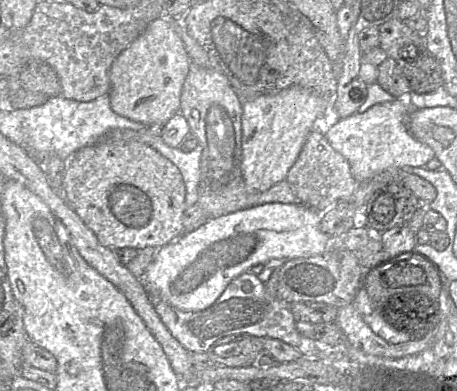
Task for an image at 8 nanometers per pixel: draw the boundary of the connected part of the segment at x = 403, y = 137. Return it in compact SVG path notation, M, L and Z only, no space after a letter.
M402 98L376 104L364 113L324 123L323 132L329 144L348 161L358 182L366 182L384 171L403 167L424 167L435 157L434 150L415 139L407 130L406 119L412 107Z

